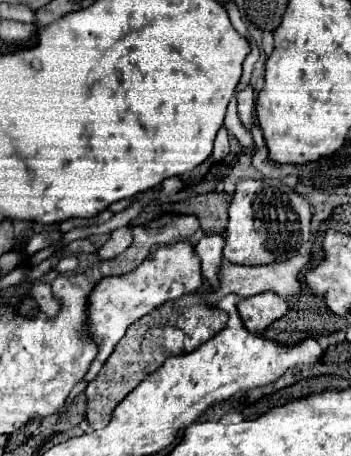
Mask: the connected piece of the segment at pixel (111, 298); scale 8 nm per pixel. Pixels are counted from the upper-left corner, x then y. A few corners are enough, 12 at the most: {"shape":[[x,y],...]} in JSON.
{"shape":[[188,241],[102,279],[88,317],[102,369],[130,323],[202,287]]}

